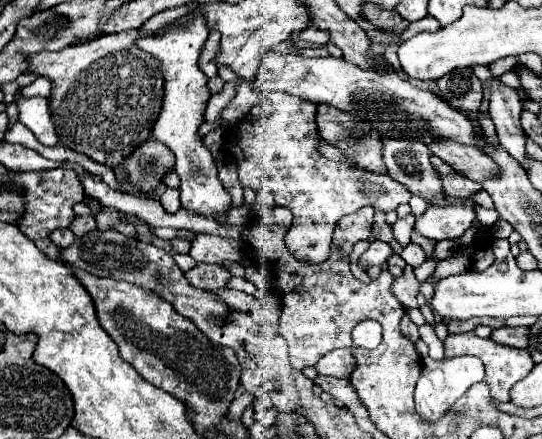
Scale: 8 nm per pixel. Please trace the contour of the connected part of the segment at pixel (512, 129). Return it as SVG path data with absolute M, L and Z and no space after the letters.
M497 77L489 79L491 95L489 95L489 115L495 123L499 145L507 149L511 157L519 163L525 163L525 131L521 127L521 95L517 89L501 83Z

